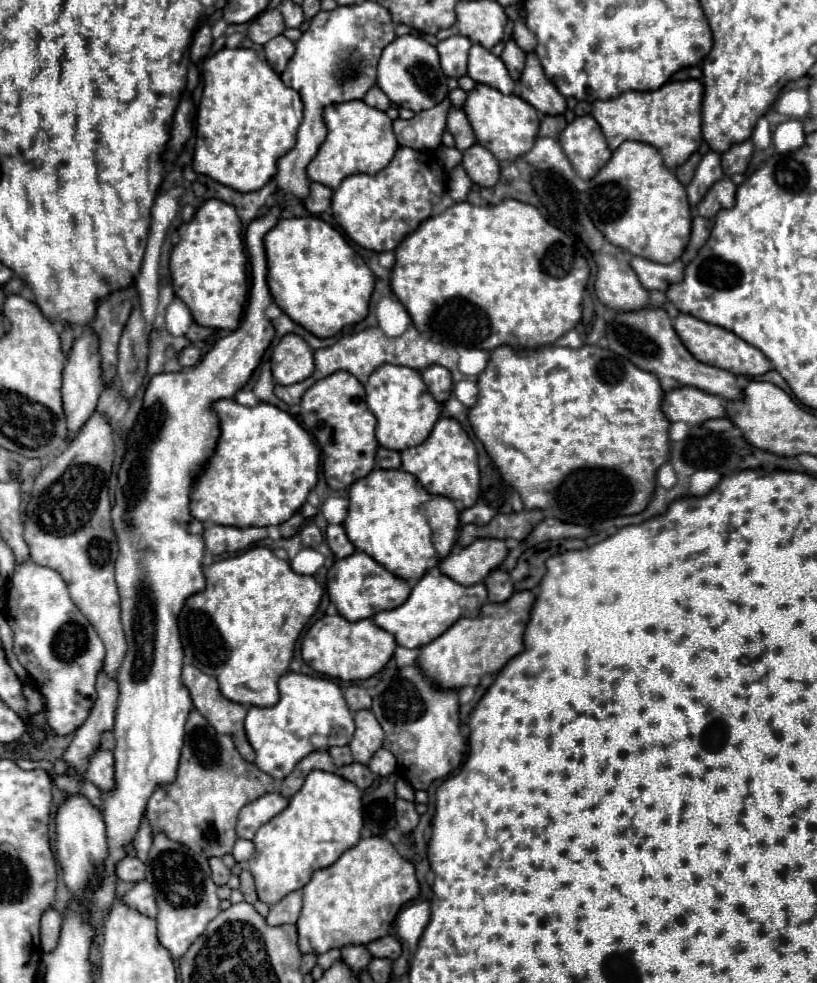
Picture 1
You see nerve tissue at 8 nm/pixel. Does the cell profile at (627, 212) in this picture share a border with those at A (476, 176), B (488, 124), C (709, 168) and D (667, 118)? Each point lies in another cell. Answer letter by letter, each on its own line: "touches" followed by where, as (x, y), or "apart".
A: apart
B: apart
C: touches (688, 199)
D: touches (646, 143)

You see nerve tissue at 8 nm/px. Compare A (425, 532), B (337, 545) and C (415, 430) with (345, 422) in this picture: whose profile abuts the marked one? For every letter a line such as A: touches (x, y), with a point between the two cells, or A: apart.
A: touches (359, 478)
B: apart
C: touches (373, 415)

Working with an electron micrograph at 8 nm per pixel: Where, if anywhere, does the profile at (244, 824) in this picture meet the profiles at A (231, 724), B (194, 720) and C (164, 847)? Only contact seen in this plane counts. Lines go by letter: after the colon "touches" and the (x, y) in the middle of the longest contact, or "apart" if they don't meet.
A: apart
B: touches (244, 805)
C: apart

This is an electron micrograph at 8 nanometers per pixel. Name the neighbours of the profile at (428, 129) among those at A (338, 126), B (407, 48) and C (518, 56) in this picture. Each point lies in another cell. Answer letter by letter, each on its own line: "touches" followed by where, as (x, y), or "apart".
A: touches (394, 134)
B: touches (433, 106)
C: apart

